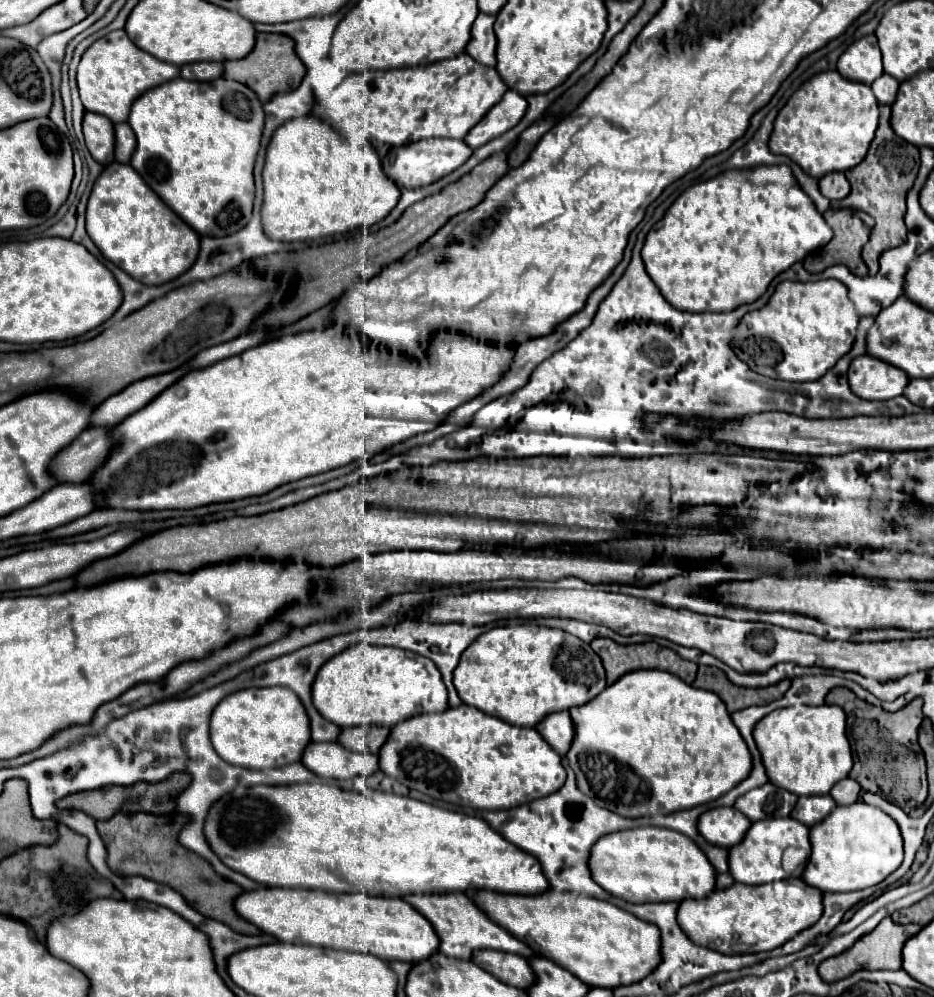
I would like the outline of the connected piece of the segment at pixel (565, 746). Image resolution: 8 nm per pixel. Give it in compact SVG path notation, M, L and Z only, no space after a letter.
M568 711L552 713L550 717L546 717L546 721L540 721L540 725L536 729L538 729L538 733L542 733L542 737L546 737L546 729L548 729L548 743L558 755L568 753L568 749L572 747L574 735L576 735L574 723L572 723L572 717Z

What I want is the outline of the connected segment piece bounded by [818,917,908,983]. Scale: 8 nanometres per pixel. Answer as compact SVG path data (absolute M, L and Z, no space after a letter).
M886 917L882 923L878 923L878 927L874 931L870 931L868 935L860 937L848 951L826 959L818 973L824 981L838 981L844 977L850 977L852 973L856 973L858 969L902 969L902 947L906 943L908 935L904 931L902 925L892 923L890 917Z

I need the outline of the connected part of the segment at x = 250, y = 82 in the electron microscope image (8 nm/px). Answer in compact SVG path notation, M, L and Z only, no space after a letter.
M258 33L254 53L242 61L226 61L224 63L224 79L234 79L240 83L246 83L262 103L270 101L274 93L290 93L294 91L302 77L306 73L306 67L298 59L294 51L294 41L286 35L276 35L276 33Z

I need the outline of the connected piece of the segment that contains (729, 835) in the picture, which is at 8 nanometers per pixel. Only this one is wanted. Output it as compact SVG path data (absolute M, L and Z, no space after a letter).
M734 807L708 809L698 819L698 831L710 843L726 847L726 849L738 845L738 841L742 841L742 837L750 829L750 825L752 825L750 819Z

